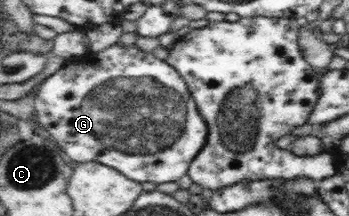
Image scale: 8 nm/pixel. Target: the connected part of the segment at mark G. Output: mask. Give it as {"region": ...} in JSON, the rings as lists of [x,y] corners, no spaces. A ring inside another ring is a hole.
{"region":[[[117,44],[98,53],[87,51],[79,58],[68,60],[39,85],[34,114],[40,131],[58,143],[68,162],[99,162],[138,183],[177,183],[188,174],[191,161],[207,142],[207,125],[181,75],[173,65],[151,52],[145,53],[135,44]]]}

